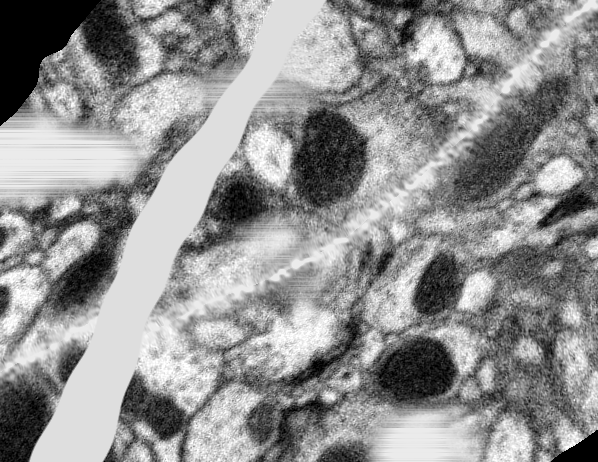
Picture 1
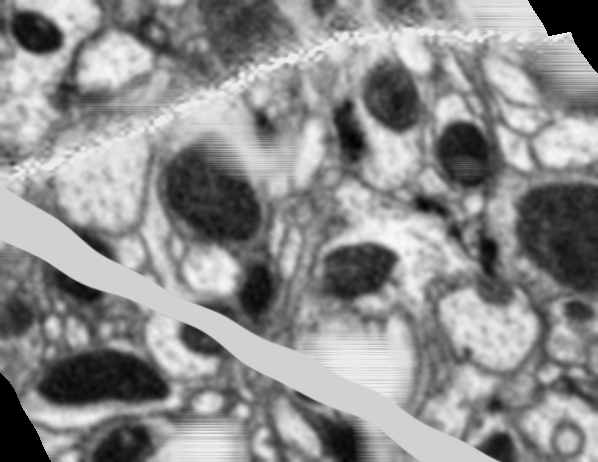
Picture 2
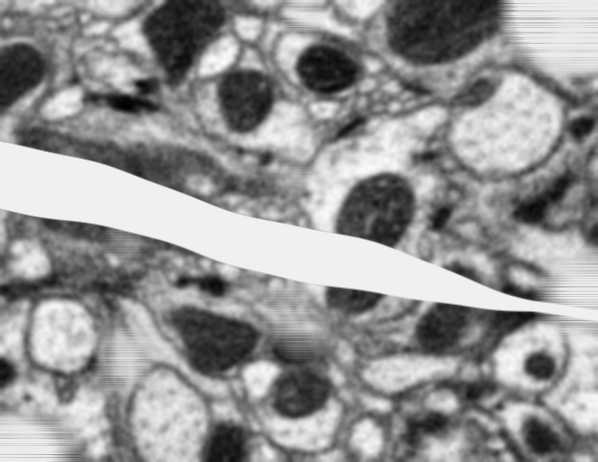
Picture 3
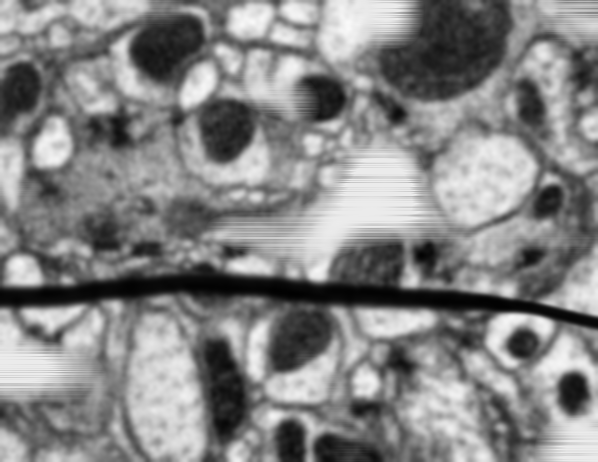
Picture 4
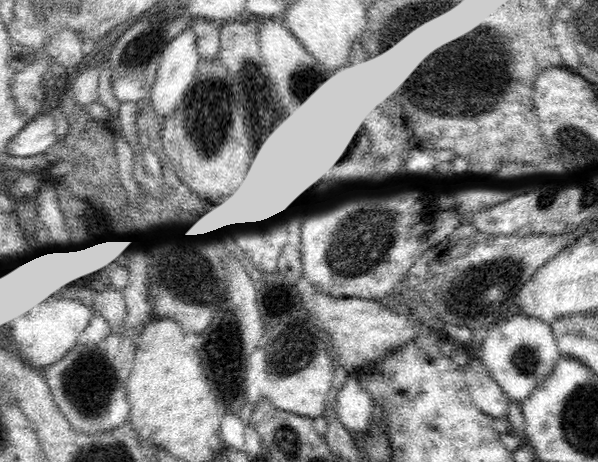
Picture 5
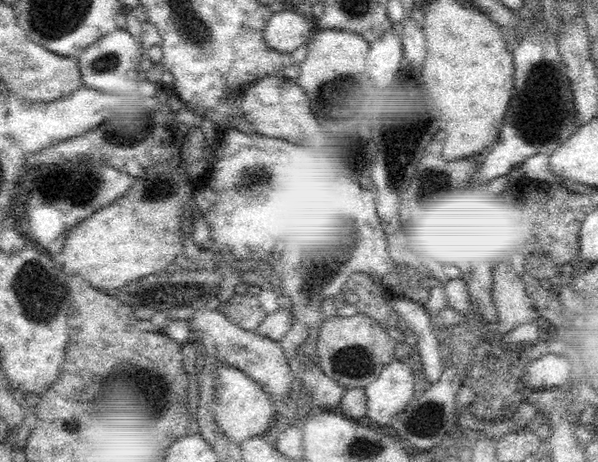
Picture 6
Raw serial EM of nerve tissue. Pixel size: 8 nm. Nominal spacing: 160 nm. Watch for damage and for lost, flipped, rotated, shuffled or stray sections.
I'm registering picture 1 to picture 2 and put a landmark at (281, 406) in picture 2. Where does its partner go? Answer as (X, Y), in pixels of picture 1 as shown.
(105, 224)

